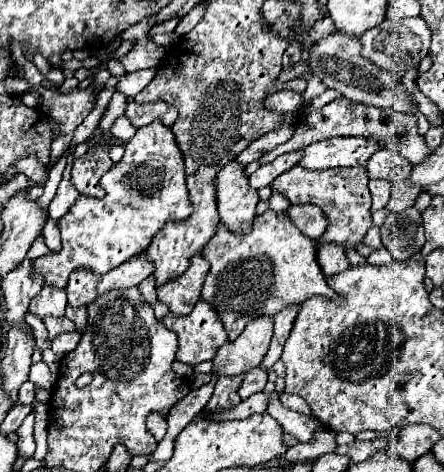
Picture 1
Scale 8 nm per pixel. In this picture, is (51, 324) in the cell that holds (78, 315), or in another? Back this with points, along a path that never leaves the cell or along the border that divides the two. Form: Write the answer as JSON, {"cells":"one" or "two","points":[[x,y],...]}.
{"cells":"two","points":[[65,316],[69,318],[71,322],[75,323],[76,331]]}

